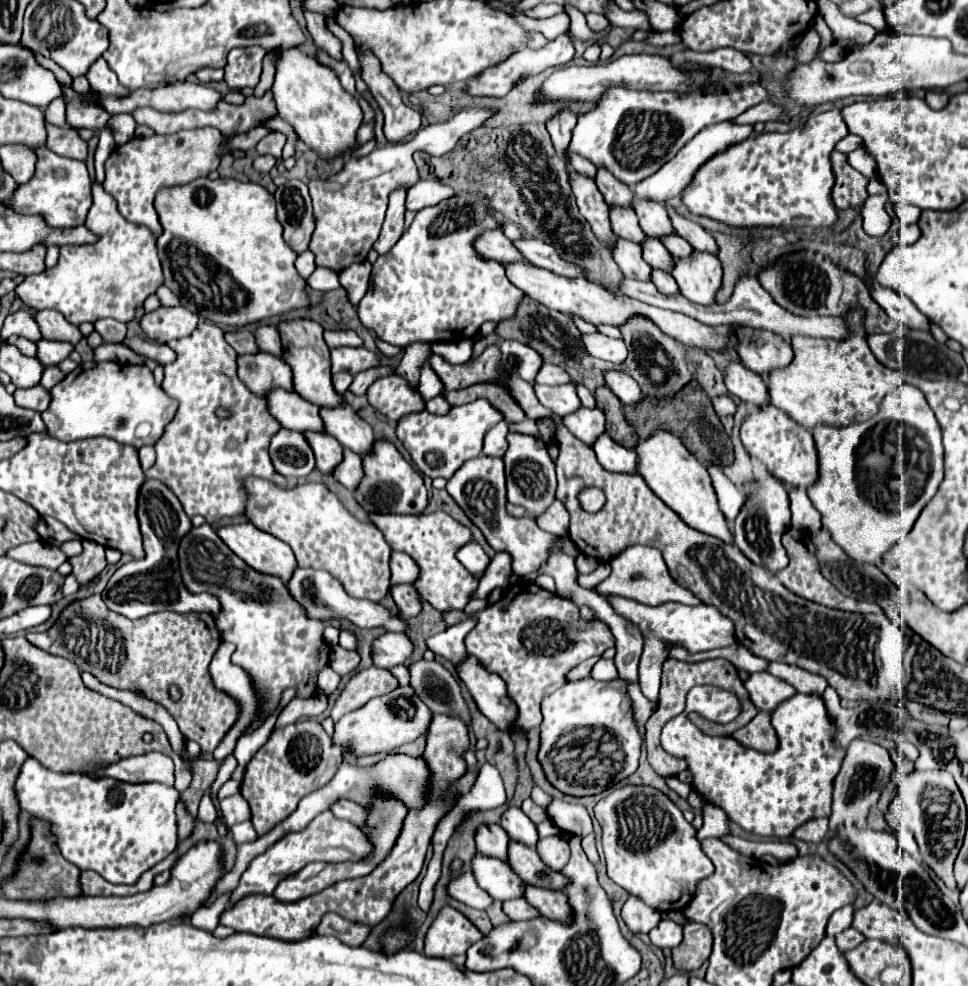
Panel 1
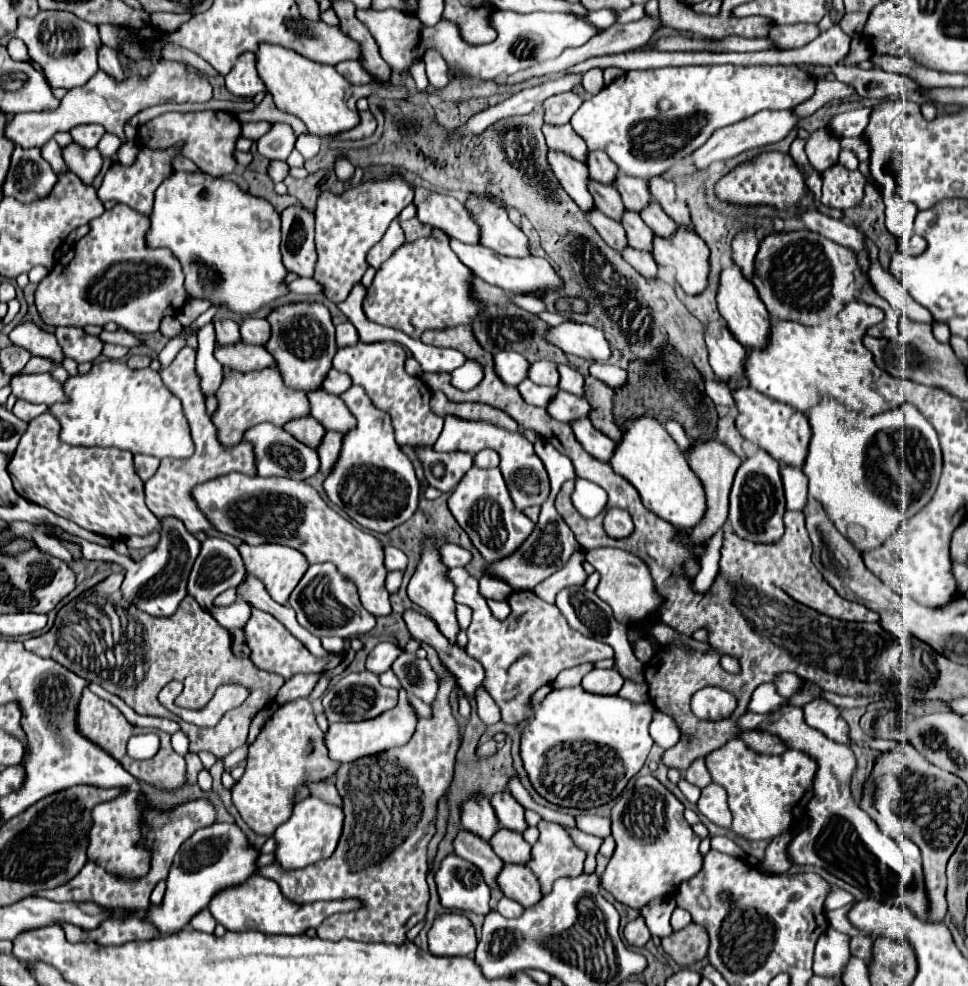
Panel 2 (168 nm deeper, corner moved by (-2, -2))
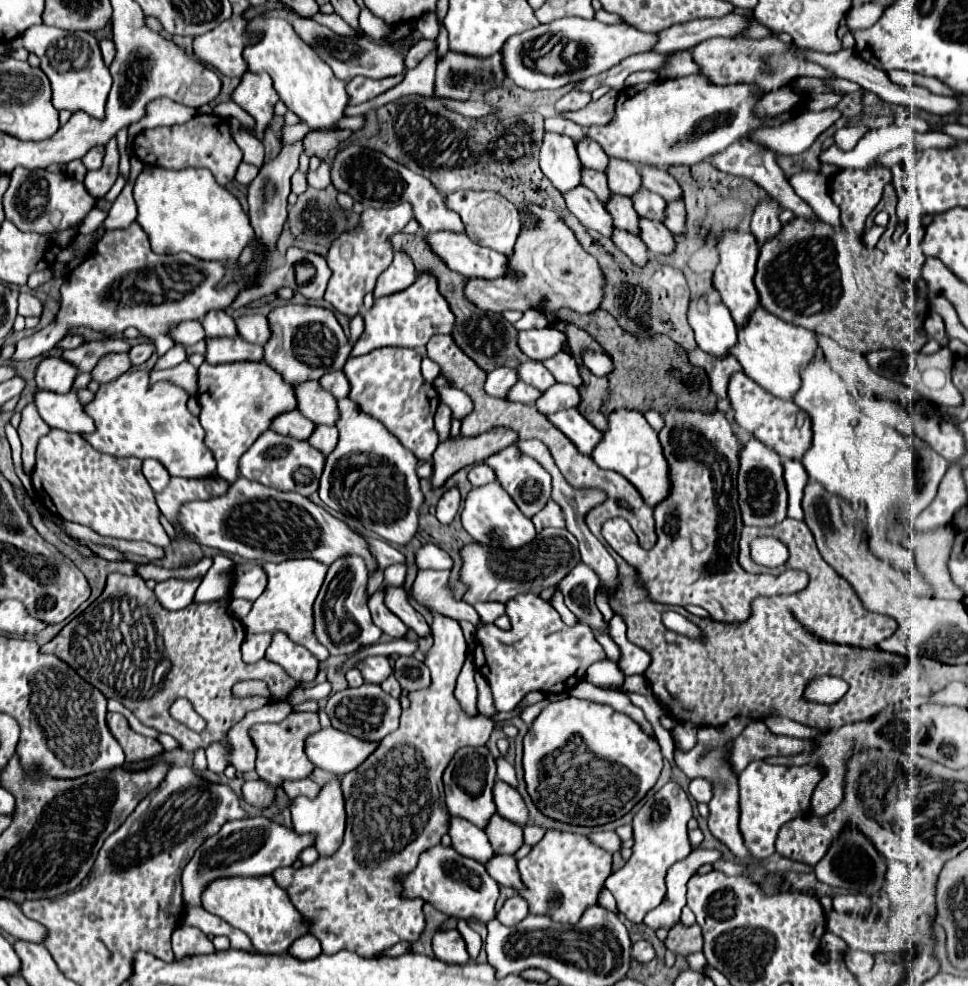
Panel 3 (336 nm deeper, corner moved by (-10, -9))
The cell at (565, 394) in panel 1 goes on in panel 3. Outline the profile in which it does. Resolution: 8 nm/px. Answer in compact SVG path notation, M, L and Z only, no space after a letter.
M520 381L520 385L514 385L514 389L510 389L508 393L508 399L510 401L518 401L518 403L528 403L528 405L534 405L538 401L538 397L542 397L542 391L526 385Z

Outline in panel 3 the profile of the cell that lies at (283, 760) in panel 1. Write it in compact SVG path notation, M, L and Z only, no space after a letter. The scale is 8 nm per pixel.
M290 713L282 723L254 725L250 731L250 737L258 751L256 773L260 777L246 781L242 785L242 799L246 803L250 803L252 807L268 809L276 801L276 789L284 781L298 781L298 779L310 777L312 771L316 769L316 765L308 759L304 745L306 745L306 737L318 733L318 729L322 729L320 721L318 721L318 713Z

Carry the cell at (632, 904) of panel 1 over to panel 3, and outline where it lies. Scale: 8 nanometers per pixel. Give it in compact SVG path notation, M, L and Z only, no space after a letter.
M638 941L632 945L632 957L640 963L652 961L654 959L654 947L648 941Z

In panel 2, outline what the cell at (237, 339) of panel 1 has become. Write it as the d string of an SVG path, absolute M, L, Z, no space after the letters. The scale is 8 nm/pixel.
M214 320L214 328L216 328L216 340L220 344L236 344L240 342L240 326L234 320Z

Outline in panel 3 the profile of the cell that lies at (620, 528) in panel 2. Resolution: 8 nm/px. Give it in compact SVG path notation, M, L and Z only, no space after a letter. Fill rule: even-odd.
M670 409L670 413L664 415L666 427L658 433L666 459L670 461L670 473L672 479L676 481L676 489L672 495L654 509L654 519L656 519L656 529L658 529L658 543L652 551L646 551L640 547L638 537L634 535L630 523L622 517L610 519L602 525L602 535L608 541L608 545L630 565L634 565L642 577L642 583L650 591L654 601L670 603L670 605L700 605L704 607L712 619L716 621L744 621L750 613L750 603L754 597L760 595L774 595L774 593L792 593L798 589L806 587L806 573L802 571L784 571L784 575L750 575L738 565L738 539L742 531L742 519L738 513L738 491L736 491L736 477L738 477L738 453L740 445L730 429L730 423L726 417L716 411L716 413L688 413L688 411L676 411ZM692 535L702 535L706 541L704 551L694 551L690 545Z

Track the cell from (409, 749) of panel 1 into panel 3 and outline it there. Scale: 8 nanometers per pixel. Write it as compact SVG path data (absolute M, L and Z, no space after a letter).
M428 609L428 611L430 611L430 615L432 615L432 619L434 619L432 625L430 625L430 627L432 627L432 637L434 637L434 647L432 647L430 653L426 655L426 665L428 665L428 669L432 671L432 685L430 685L430 689L424 689L424 691L418 691L418 693L410 693L410 707L402 713L402 717L400 717L400 727L398 727L394 733L390 733L390 735L380 743L380 747L374 751L374 755L370 755L358 769L346 773L346 775L340 779L340 783L342 783L342 793L344 793L344 801L346 801L346 815L348 815L348 819L346 819L344 843L342 843L340 849L334 853L334 857L328 857L328 859L322 857L322 859L318 859L316 863L312 863L312 865L302 865L300 869L294 869L294 867L280 867L280 869L276 869L276 871L272 873L274 881L288 893L290 901L294 903L294 907L296 907L308 921L312 921L312 935L316 935L316 937L320 939L324 953L336 953L336 951L340 951L340 949L348 949L348 951L354 951L354 953L358 953L358 955L362 955L362 957L378 957L380 953L388 951L392 945L400 943L400 941L412 941L412 943L414 943L414 941L420 939L420 935L422 935L424 929L426 929L426 919L424 919L424 911L422 911L424 899L408 899L408 897L402 897L402 883L404 883L404 877L416 869L418 859L420 859L420 853L424 853L424 851L428 851L430 847L438 845L438 843L440 843L440 837L442 837L444 833L448 833L448 829L450 829L450 819L452 819L452 817L450 817L450 813L448 813L448 809L446 809L446 803L444 803L444 783L442 783L442 773L444 773L444 769L448 767L450 757L454 757L454 753L456 753L458 749L462 749L462 747L480 747L480 745L486 745L486 741L488 741L488 737L490 737L490 733L492 733L492 729L494 729L492 719L472 719L472 717L468 717L468 715L460 709L460 705L458 705L458 701L456 701L456 697L454 697L456 677L458 677L458 673L460 673L462 665L464 665L464 659L466 659L466 639L464 639L464 633L462 633L460 623L458 623L456 619L452 619L452 617L446 617L446 615L436 613L436 611L432 611L432 609Z

